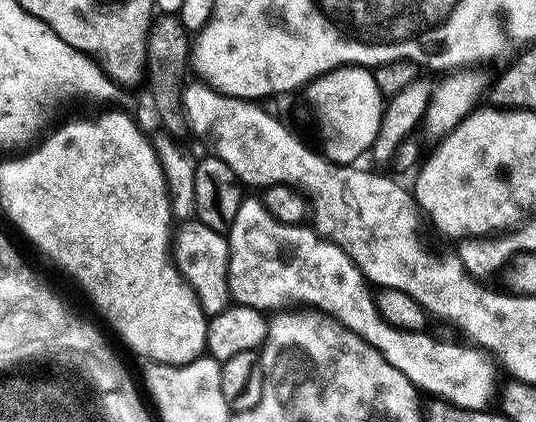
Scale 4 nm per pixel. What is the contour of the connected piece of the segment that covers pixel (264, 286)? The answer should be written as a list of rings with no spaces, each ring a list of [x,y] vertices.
[[[289,222],[285,230],[289,230],[289,234],[230,234],[226,233],[226,238],[229,242],[228,254],[228,286],[230,297],[239,304],[245,304],[258,310],[271,310],[282,307],[283,301],[291,302],[293,300],[303,300],[305,304],[313,306],[317,302],[317,258],[346,258],[347,254],[333,242],[329,242],[322,238],[322,236],[312,227],[308,225],[299,226],[299,224]]]

